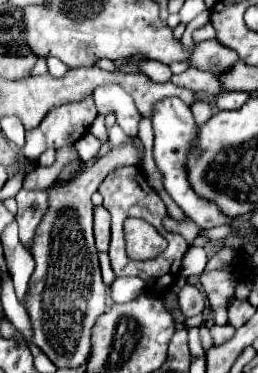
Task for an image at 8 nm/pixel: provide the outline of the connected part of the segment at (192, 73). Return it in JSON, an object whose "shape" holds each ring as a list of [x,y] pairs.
{"shape":[[[187,69],[179,75],[173,75],[171,83],[179,85],[179,87],[185,87],[185,89],[189,89],[195,95],[201,95],[205,99],[211,99],[211,97],[215,97],[223,91],[223,85],[221,85],[219,77],[215,77],[213,73],[203,73],[199,69]]]}

